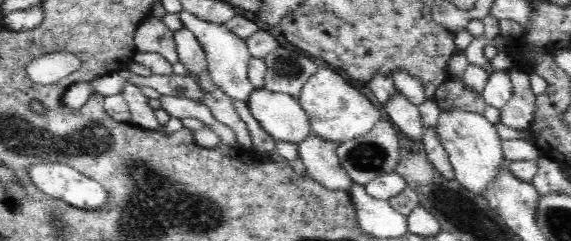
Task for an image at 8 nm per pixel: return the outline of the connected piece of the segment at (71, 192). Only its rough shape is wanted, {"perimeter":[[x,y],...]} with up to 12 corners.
{"perimeter":[[36,163],[34,185],[72,206],[100,210],[110,196],[66,164]]}

